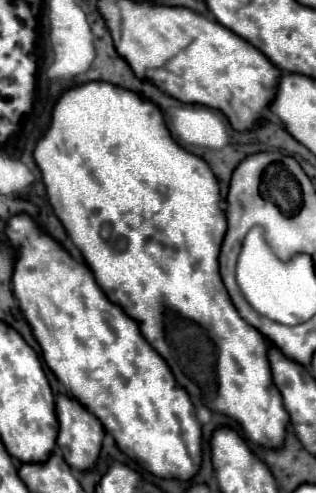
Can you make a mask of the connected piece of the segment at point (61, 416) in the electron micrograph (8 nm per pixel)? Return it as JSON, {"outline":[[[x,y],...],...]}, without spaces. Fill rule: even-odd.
{"outline":[[[57,395],[57,419],[59,419],[57,447],[63,455],[63,459],[69,463],[69,467],[73,467],[77,471],[95,469],[99,453],[101,453],[103,437],[105,437],[105,431],[103,431],[99,419],[89,409],[85,409],[79,401],[69,399],[65,395]]]}

